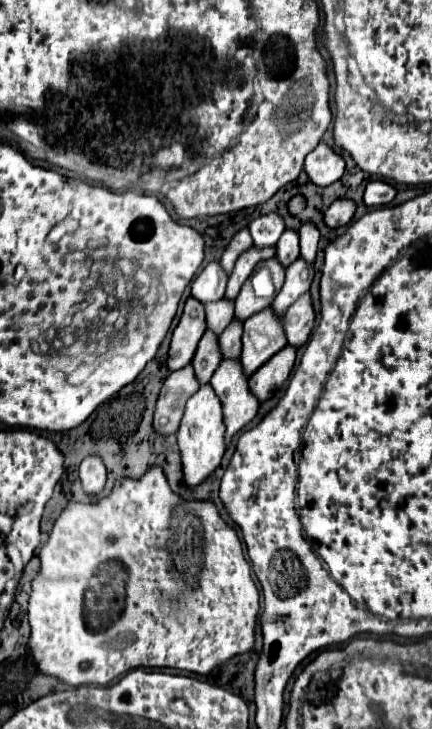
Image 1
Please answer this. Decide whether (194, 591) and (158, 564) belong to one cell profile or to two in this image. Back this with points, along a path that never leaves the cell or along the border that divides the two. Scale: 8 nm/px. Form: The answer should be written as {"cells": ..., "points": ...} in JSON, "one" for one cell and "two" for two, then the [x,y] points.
{"cells":"one","points":[[173,570]]}

